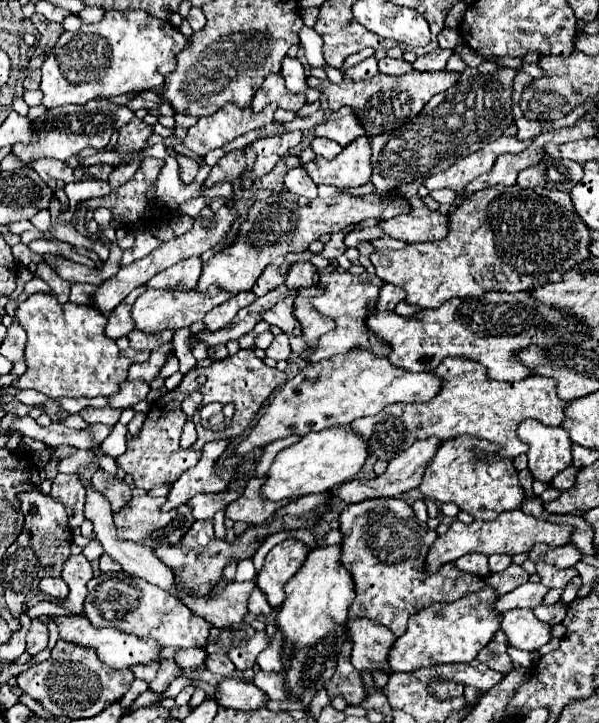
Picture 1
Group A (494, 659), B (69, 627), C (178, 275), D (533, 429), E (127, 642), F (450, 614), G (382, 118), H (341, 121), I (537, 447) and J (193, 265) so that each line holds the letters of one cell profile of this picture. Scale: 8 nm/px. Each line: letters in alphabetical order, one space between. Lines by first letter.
A
B E
C J
D I
F
G
H

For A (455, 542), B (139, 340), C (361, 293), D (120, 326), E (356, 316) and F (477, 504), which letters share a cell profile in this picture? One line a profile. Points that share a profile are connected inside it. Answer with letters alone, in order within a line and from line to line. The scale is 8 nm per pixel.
A
B
C E
D
F

